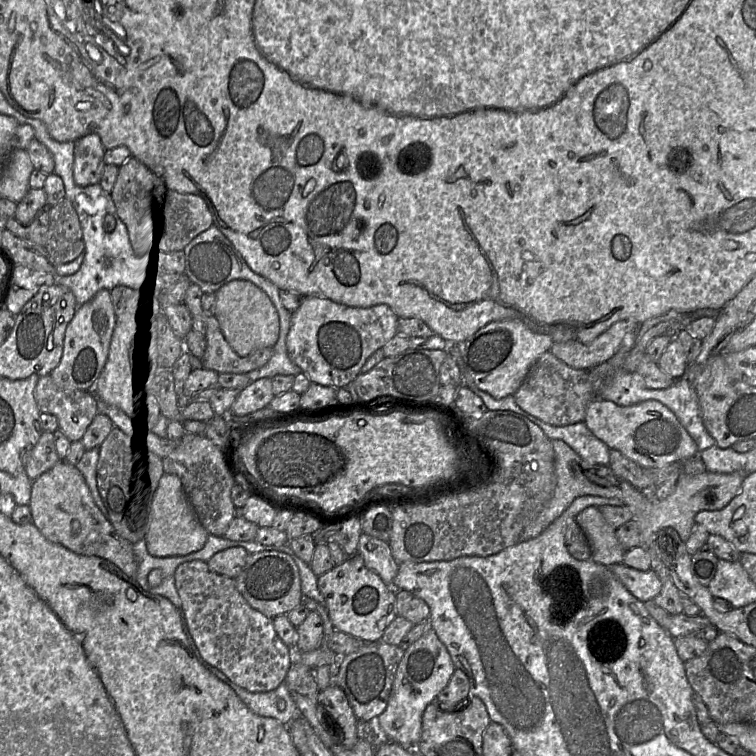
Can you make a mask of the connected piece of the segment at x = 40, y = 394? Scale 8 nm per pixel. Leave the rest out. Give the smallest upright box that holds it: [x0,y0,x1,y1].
[34,375,98,440]

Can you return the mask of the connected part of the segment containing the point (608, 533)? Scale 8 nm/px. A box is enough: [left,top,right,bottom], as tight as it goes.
[575,507,627,566]

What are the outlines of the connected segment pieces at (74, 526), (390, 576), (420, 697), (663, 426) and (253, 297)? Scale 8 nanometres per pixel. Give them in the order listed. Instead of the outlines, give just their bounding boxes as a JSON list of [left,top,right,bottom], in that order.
[[28,460,138,579],[358,532,399,586],[363,629,455,748],[584,398,699,468],[215,280,280,356]]

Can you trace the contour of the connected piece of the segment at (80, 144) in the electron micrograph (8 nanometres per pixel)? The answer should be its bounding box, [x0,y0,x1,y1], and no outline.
[73,134,105,186]

